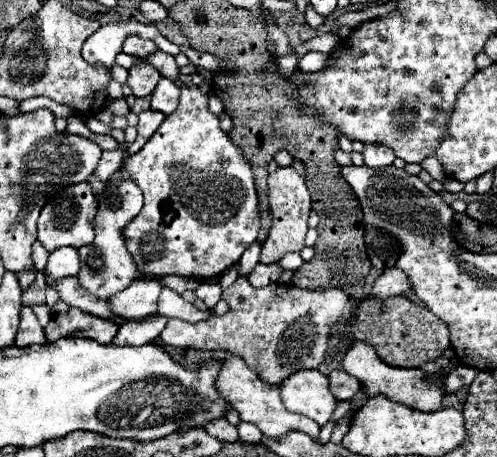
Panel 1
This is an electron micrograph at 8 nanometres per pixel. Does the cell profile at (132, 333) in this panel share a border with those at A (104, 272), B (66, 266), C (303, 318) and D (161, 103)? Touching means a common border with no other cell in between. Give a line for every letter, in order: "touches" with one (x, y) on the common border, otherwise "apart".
A: apart
B: apart
C: touches (164, 326)
D: apart

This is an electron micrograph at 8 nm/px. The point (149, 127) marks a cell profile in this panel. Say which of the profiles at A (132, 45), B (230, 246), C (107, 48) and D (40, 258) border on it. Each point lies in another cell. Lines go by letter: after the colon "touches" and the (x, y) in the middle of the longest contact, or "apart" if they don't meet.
A: apart
B: touches (147, 139)
C: apart
D: apart

